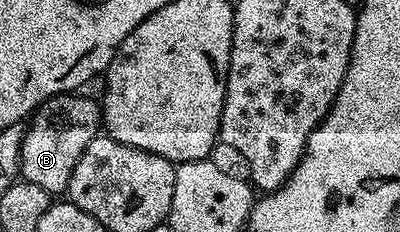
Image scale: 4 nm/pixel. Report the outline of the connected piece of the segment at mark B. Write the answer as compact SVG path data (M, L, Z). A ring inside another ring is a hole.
M66 93L52 95L41 107L33 112L25 127L25 136L21 142L21 173L20 178L31 185L39 185L39 189L49 192L50 196L57 197L60 193L68 192L71 173L83 157L87 145L96 139L103 127L103 111L93 99L81 95L85 93Z

